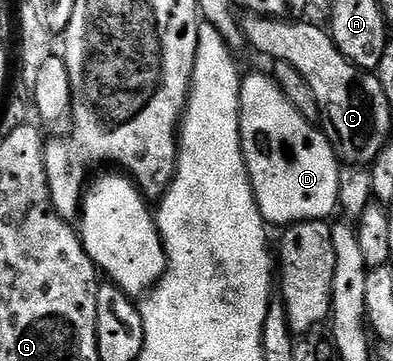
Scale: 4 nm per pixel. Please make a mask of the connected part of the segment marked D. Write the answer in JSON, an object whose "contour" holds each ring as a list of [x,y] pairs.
{"contour":[[[252,72],[240,81],[240,145],[256,205],[269,225],[287,226],[303,220],[328,220],[331,212],[337,211],[341,161],[328,137],[313,121],[302,118],[302,114],[294,110],[290,98],[282,94],[271,75]]]}

